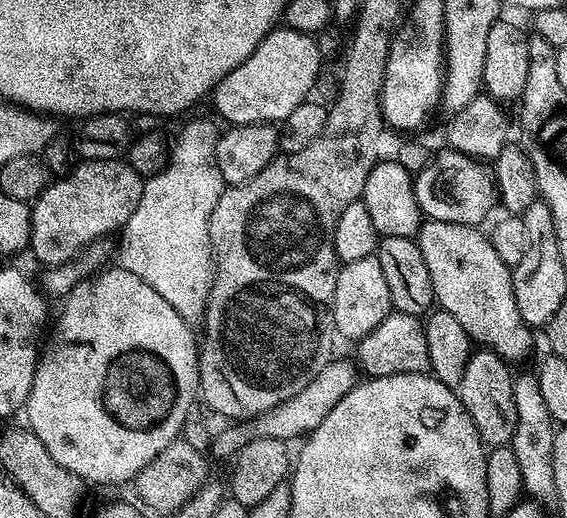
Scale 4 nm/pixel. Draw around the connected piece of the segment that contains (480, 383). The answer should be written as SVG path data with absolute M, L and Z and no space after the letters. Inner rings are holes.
M475 351L470 357L468 367L464 370L464 378L460 378L460 386L456 390L464 410L468 410L480 434L483 445L490 448L509 445L512 434L516 430L514 376L510 368L511 365L495 352Z

